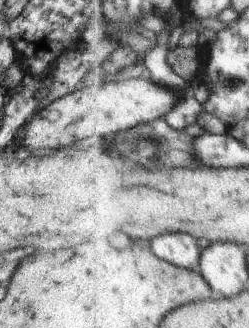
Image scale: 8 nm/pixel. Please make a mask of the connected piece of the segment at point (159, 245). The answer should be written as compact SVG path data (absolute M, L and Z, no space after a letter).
M168 233L151 240L154 252L178 266L192 270L201 270L203 249L198 244L198 239L188 233Z

